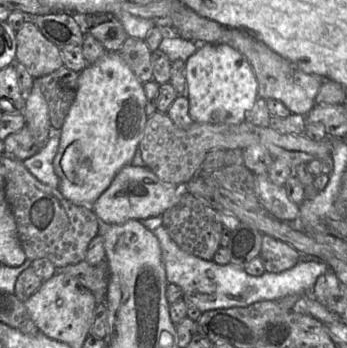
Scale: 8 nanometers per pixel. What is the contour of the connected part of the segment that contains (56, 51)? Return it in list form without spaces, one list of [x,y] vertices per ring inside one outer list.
[[[26,19],[22,26],[16,31],[16,41],[16,60],[25,65],[34,79],[48,75],[64,66],[60,48],[50,42],[39,31],[31,19]]]

